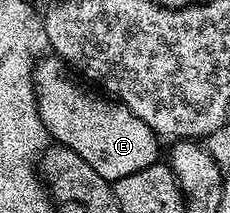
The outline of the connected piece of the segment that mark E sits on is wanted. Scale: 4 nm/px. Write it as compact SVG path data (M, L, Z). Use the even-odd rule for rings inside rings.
M46 55L33 66L33 90L37 96L37 106L39 107L39 117L43 119L45 130L56 144L65 145L75 155L87 159L103 179L111 183L123 179L123 175L131 175L135 171L143 171L147 167L158 164L157 144L159 138L143 119L136 117L131 110L122 105L116 99L108 96L92 97L89 93L84 93L75 82L72 81L70 70L64 61L56 55Z

